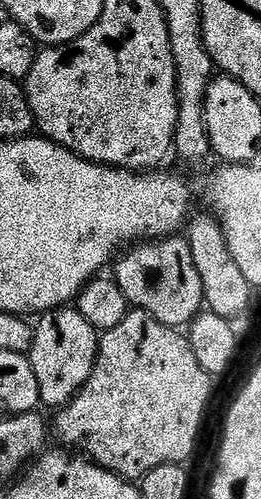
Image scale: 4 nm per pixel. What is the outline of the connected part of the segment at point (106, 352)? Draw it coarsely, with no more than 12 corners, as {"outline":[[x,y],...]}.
{"outline":[[146,312],[52,432],[138,482],[193,454],[212,377]]}

